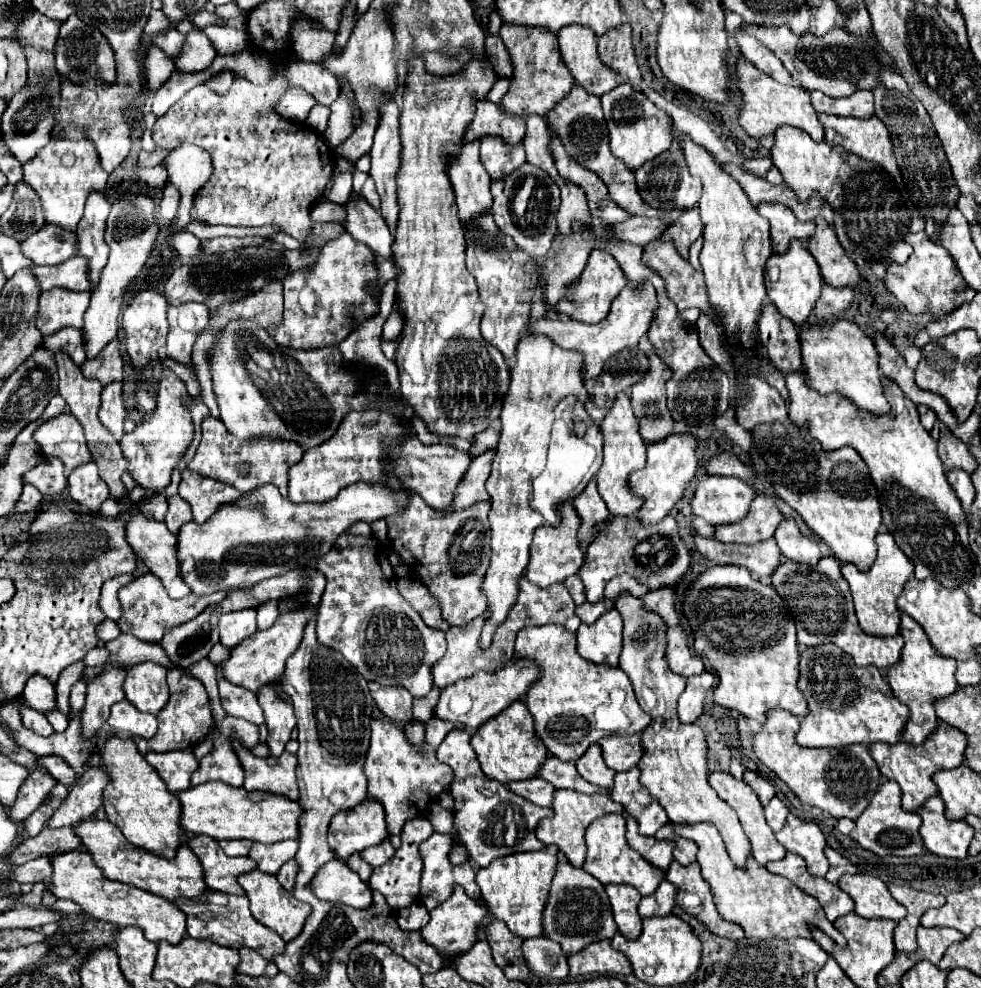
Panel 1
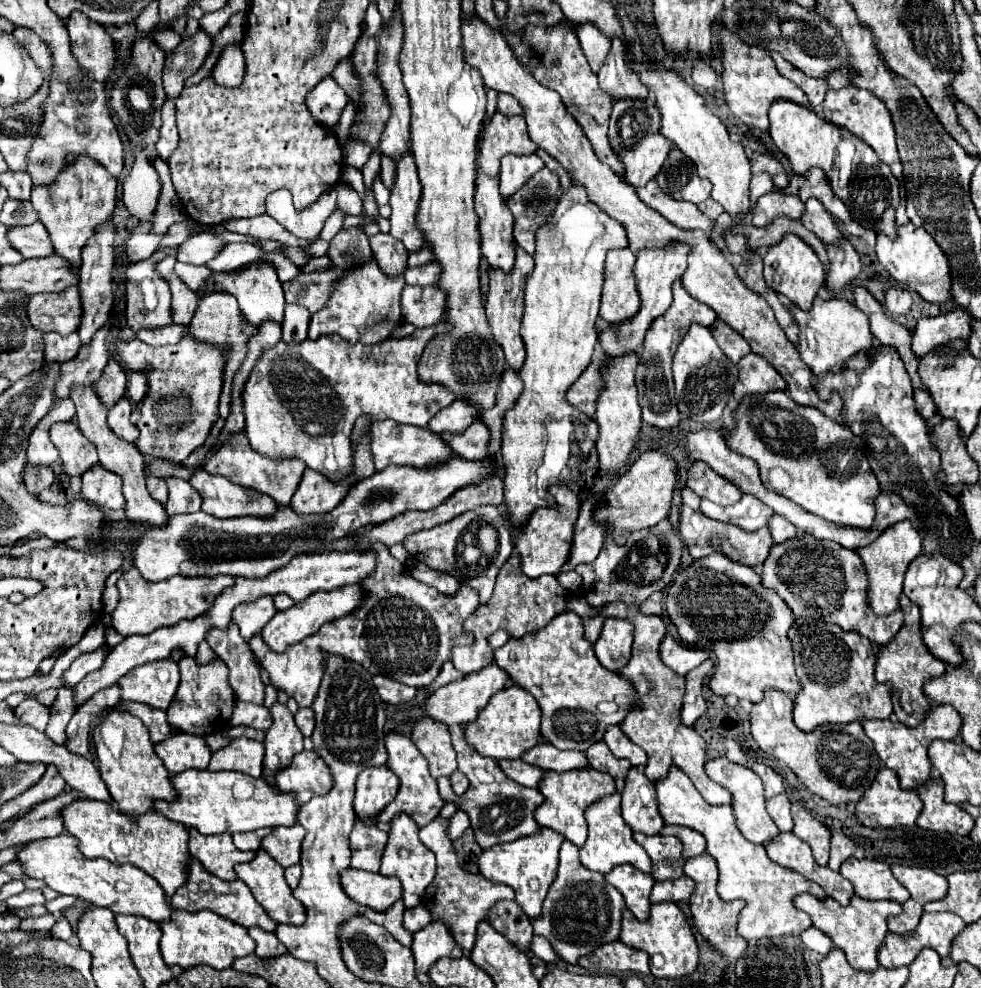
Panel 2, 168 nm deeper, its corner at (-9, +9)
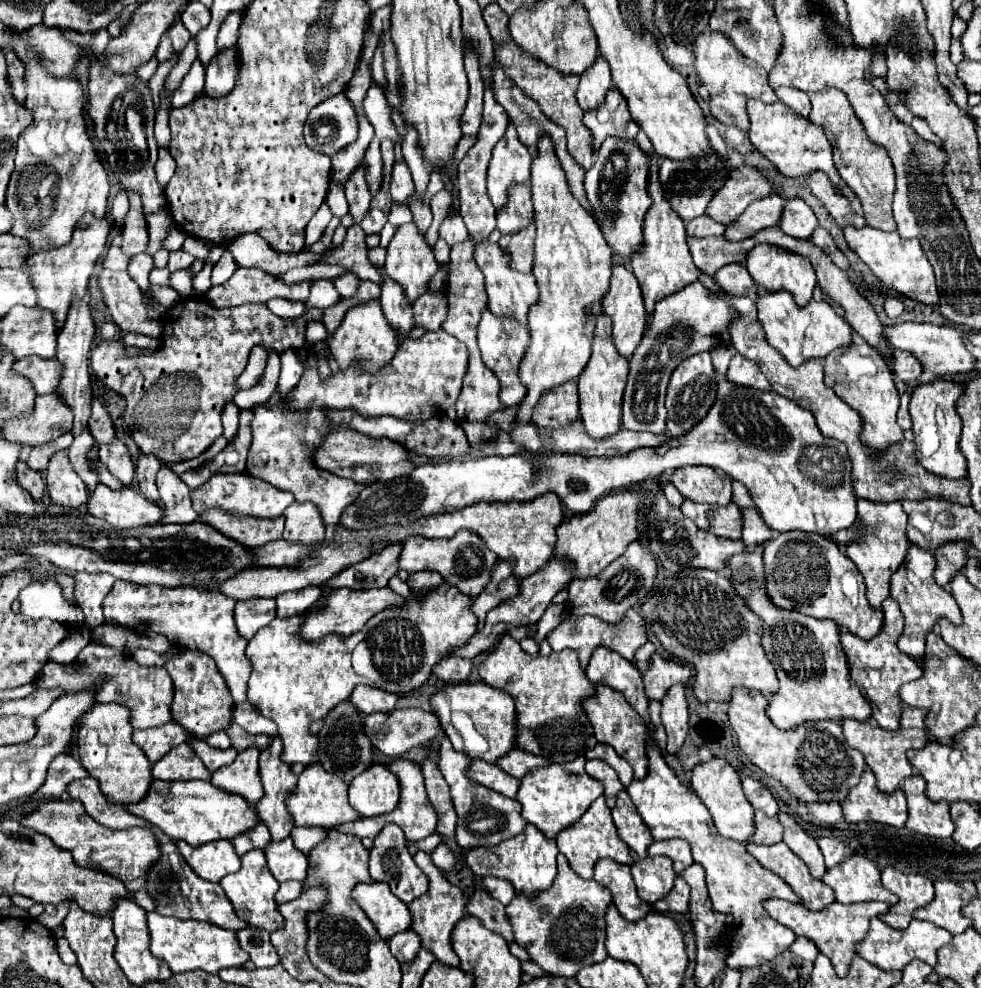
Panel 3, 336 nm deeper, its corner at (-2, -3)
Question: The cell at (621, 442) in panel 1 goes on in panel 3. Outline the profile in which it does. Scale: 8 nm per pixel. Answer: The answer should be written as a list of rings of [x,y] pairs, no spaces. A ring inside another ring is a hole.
[[[600,304],[586,308],[588,314],[596,314],[596,328],[592,338],[592,356],[578,376],[578,396],[580,396],[580,416],[590,436],[596,440],[608,438],[620,430],[620,414],[622,414],[622,394],[628,378],[628,360],[618,354],[612,344],[612,322],[602,312]]]

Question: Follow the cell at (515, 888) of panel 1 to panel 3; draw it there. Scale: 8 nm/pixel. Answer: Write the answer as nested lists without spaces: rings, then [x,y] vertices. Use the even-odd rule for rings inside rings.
[[[526,824],[522,834],[510,840],[502,840],[502,844],[496,844],[494,848],[472,848],[470,852],[466,852],[466,864],[478,876],[492,874],[498,878],[506,878],[514,884],[516,892],[534,896],[540,890],[546,890],[552,886],[556,878],[556,856],[558,856],[556,840],[542,836],[538,828],[534,828],[532,824]]]

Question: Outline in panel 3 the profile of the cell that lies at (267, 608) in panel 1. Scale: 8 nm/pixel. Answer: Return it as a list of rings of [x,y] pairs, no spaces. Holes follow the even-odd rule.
[[[314,586],[314,588],[302,588],[298,592],[286,592],[282,596],[276,596],[278,618],[288,618],[300,612],[306,612],[306,608],[314,606],[320,594],[322,594],[322,588]]]

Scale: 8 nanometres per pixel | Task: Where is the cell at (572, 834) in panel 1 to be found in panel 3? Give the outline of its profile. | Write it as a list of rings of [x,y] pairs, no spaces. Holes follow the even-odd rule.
[[[578,756],[576,760],[566,764],[548,764],[546,768],[530,770],[520,780],[516,800],[522,804],[522,816],[538,830],[542,830],[548,838],[556,838],[560,830],[574,824],[604,792],[602,784],[586,774],[584,764],[586,756]]]

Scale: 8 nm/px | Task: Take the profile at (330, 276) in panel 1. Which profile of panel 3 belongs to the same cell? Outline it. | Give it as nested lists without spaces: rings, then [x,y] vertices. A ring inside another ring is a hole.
[[[372,300],[366,304],[354,306],[350,308],[350,312],[346,312],[340,328],[332,336],[328,336],[328,348],[332,350],[340,368],[346,368],[352,362],[356,362],[364,372],[378,372],[386,362],[394,358],[398,340],[396,340],[396,332],[384,320],[380,302]]]

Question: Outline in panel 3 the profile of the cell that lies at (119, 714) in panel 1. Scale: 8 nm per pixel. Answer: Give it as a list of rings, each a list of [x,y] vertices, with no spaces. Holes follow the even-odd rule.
[[[170,722],[162,728],[150,728],[150,730],[134,730],[132,740],[138,744],[150,762],[158,762],[162,756],[166,756],[174,746],[188,740],[188,732],[178,726],[176,722]]]

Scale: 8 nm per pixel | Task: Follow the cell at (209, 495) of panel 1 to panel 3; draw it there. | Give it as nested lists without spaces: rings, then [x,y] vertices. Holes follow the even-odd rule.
[[[210,510],[202,514],[202,522],[208,522],[224,536],[236,540],[246,548],[258,548],[266,542],[280,540],[284,530],[284,516],[278,518],[236,518],[232,514]]]

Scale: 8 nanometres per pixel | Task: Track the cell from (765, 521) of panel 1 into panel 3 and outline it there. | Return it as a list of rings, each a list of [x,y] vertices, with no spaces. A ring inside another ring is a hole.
[[[684,500],[680,510],[684,516],[692,518],[698,528],[714,536],[730,540],[740,540],[742,536],[742,514],[738,504],[734,502],[718,506],[718,504],[696,504],[692,500]]]

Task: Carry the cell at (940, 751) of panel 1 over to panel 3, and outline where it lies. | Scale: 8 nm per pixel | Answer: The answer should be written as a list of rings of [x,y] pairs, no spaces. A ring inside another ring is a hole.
[[[904,706],[902,714],[900,714],[900,728],[890,732],[880,728],[878,724],[874,724],[874,720],[870,722],[858,722],[858,720],[842,720],[842,730],[844,730],[844,738],[848,742],[850,748],[858,748],[864,754],[864,760],[868,764],[868,768],[874,772],[876,776],[876,786],[882,792],[894,792],[898,786],[902,786],[904,778],[912,774],[912,764],[906,758],[906,752],[910,748],[922,748],[926,746],[926,742],[930,740],[928,730],[924,726],[924,718],[926,718],[926,710],[920,708],[910,708]]]

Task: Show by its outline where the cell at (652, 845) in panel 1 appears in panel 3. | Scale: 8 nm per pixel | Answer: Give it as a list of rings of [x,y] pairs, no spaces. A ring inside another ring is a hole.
[[[634,854],[634,864],[630,866],[634,882],[638,886],[638,896],[640,900],[654,904],[656,900],[664,898],[672,886],[674,886],[674,870],[672,862],[666,856],[654,856],[654,858],[644,858],[640,860]]]

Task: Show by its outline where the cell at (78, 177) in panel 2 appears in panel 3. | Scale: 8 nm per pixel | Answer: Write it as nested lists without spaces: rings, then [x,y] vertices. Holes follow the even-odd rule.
[[[88,214],[88,218],[84,218],[76,226],[70,244],[60,246],[60,248],[50,248],[46,252],[38,252],[28,258],[28,262],[26,262],[28,276],[30,276],[30,282],[34,284],[34,290],[38,296],[38,306],[46,308],[54,314],[58,330],[62,330],[62,324],[68,316],[68,310],[72,304],[72,294],[82,296],[86,292],[88,278],[96,266],[96,260],[104,252],[108,232],[110,232],[108,220],[98,220],[92,214]]]

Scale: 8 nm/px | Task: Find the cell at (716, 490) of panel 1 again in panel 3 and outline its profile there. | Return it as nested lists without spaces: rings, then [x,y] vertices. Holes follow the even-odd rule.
[[[710,466],[676,468],[672,482],[684,498],[706,504],[728,504],[732,500],[732,478]]]

